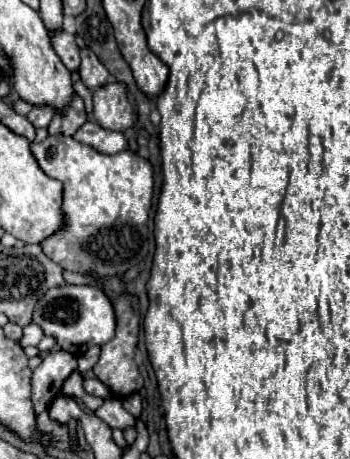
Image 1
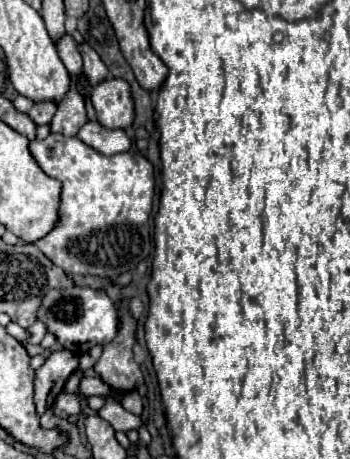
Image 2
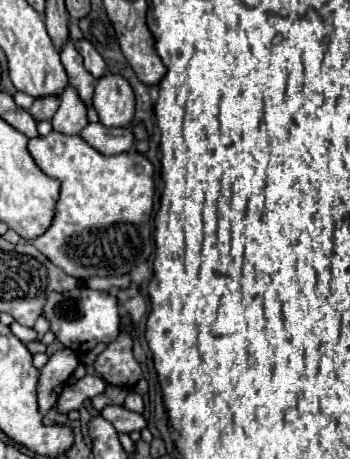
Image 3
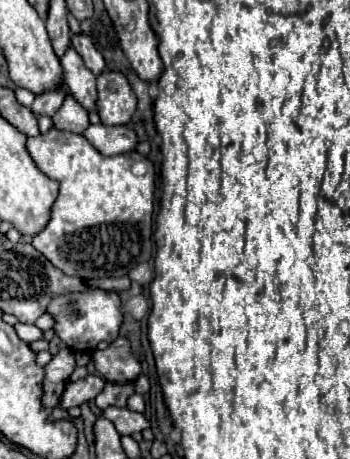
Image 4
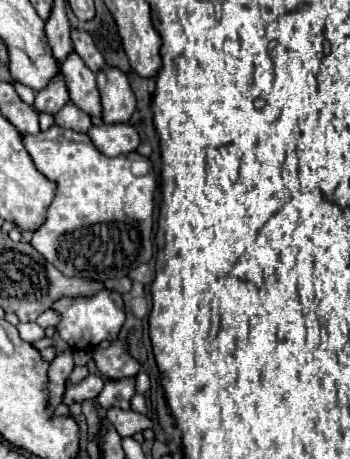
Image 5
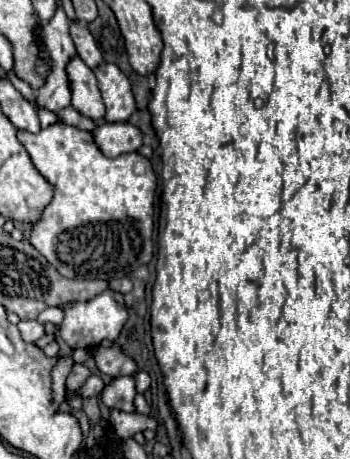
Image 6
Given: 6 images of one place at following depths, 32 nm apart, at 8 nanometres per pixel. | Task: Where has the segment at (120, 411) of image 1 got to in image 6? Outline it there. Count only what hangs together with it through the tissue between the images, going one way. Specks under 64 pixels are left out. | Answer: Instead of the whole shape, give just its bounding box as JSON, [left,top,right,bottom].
[110,410,156,438]

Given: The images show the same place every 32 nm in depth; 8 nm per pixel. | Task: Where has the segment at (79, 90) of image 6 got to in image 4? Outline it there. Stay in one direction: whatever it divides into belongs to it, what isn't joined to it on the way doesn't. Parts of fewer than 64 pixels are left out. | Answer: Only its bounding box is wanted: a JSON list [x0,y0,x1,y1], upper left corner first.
[60,46,96,110]

